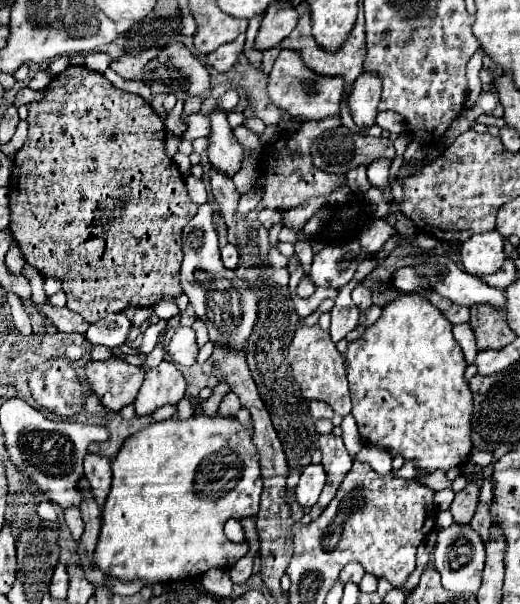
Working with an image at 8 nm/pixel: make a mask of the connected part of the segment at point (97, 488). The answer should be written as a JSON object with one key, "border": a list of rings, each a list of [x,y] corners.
{"border":[[[87,453],[85,457],[85,477],[91,485],[91,493],[99,505],[103,507],[107,493],[111,489],[111,461],[101,455],[91,455]]]}

